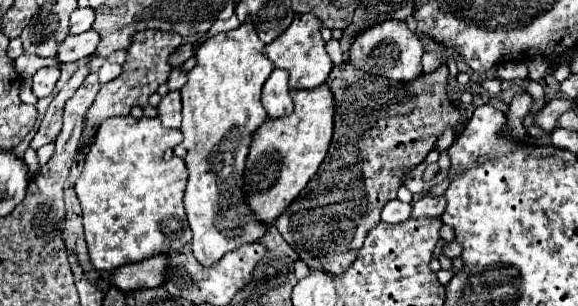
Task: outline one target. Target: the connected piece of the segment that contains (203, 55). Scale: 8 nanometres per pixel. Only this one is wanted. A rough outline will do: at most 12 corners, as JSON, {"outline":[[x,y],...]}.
{"outline":[[253,25],[209,37],[181,89],[201,265],[257,243],[243,193],[261,89]]}

